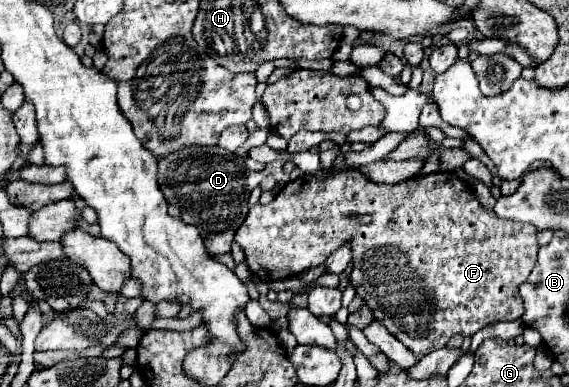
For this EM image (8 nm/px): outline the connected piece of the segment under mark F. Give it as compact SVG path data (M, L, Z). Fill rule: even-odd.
M346 167L344 171L322 169L312 175L300 175L286 183L272 203L250 207L244 223L236 231L236 243L242 247L250 271L270 283L294 277L304 269L324 263L344 239L352 241L352 283L356 293L374 311L376 321L380 321L410 351L422 357L444 347L456 333L468 337L490 323L520 319L524 305L518 295L518 285L528 279L536 263L536 233L538 229L530 223L500 219L494 211L484 209L472 187L462 179L458 181L456 177L452 179L444 173L436 173L412 177L396 185L374 185L360 173L360 169ZM352 213L370 215L370 223L360 225L348 221ZM390 217L396 219L394 227L388 227Z

